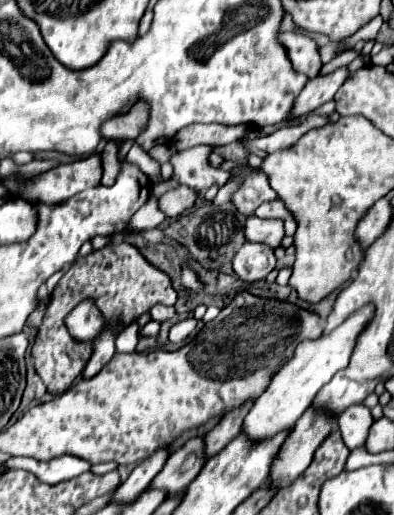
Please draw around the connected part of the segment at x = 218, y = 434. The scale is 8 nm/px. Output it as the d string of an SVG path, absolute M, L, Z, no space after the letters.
M245 403L243 407L227 413L207 435L205 435L205 459L211 459L213 455L217 455L229 441L233 441L239 435L239 427L247 415L247 411L251 409L251 403Z

